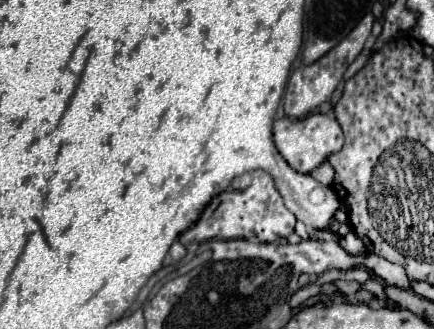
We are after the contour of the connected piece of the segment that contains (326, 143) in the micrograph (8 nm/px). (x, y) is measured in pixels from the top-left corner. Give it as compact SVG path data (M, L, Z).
M315 113L305 119L297 119L293 123L289 117L275 121L273 137L275 137L275 147L279 149L283 159L299 173L311 173L313 169L317 169L323 161L327 161L333 153L341 151L343 147L343 131L337 119L327 117L327 115L315 115Z

